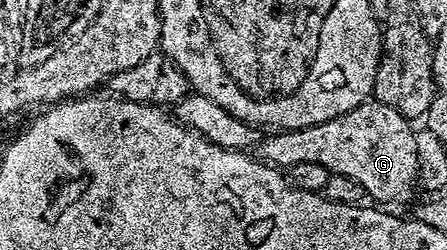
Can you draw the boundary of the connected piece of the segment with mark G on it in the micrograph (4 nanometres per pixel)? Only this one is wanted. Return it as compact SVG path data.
M375 99L364 101L334 119L326 119L321 125L269 132L261 136L254 153L265 165L275 165L281 171L294 167L294 163L322 163L330 175L337 173L354 179L369 198L393 201L396 205L411 199L412 184L415 186L418 181L413 122L398 115L394 107L386 107L386 103Z

